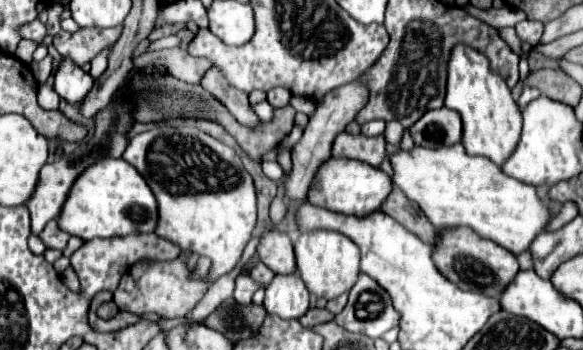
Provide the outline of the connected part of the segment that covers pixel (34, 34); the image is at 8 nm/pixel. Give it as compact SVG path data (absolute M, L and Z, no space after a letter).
M40 20L30 22L28 26L22 28L22 38L30 38L34 42L42 42L46 38L46 26Z

